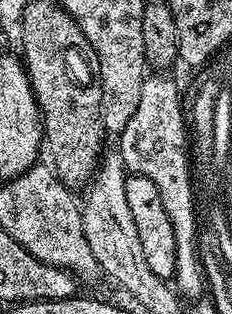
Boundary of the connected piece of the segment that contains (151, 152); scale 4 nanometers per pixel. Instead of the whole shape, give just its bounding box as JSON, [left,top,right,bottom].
[116,75,204,298]

